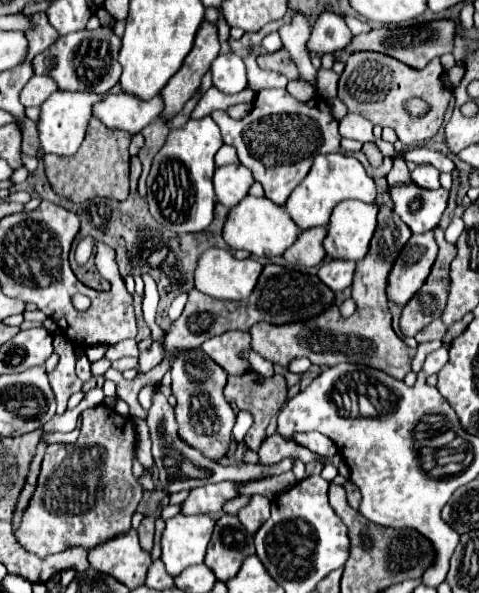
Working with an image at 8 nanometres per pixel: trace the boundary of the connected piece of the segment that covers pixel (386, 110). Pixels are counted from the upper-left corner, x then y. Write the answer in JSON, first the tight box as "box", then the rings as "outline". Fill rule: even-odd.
{"box":[338,51,452,145],"outline":[[[356,51],[350,53],[346,59],[346,67],[338,81],[338,99],[348,107],[348,111],[370,119],[374,125],[392,127],[404,145],[414,145],[432,139],[442,125],[444,111],[448,109],[452,99],[452,93],[444,89],[442,75],[444,69],[440,65],[440,59],[432,59],[424,69],[416,71],[416,69],[408,69],[404,63],[384,53]],[[410,97],[426,99],[432,107],[430,113],[420,119],[408,119],[402,105]]]}

